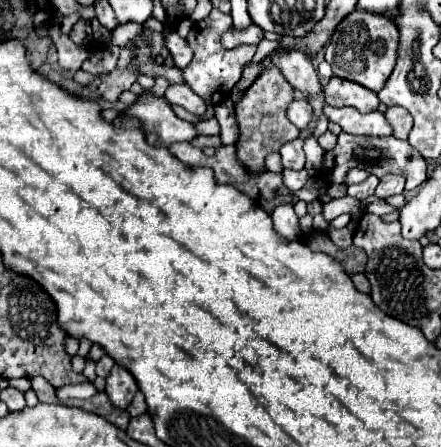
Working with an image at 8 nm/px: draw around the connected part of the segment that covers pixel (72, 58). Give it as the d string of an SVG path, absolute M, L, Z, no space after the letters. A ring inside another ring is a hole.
M52 24L50 30L52 30L50 36L52 36L52 40L54 40L56 48L58 48L58 62L60 62L60 66L66 68L66 70L80 70L82 62L88 58L88 50L84 50L78 44L74 44L70 40L70 36L62 34L58 24Z

